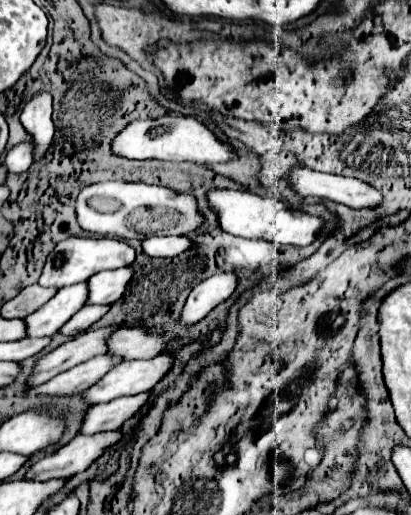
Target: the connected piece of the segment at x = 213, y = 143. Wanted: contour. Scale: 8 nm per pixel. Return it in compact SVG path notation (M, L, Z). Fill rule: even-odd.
M164 115L160 119L138 119L130 121L118 135L114 135L110 151L124 159L164 159L164 161L192 161L198 165L222 163L234 157L232 149L220 143L210 129L206 129L194 117L182 115Z

